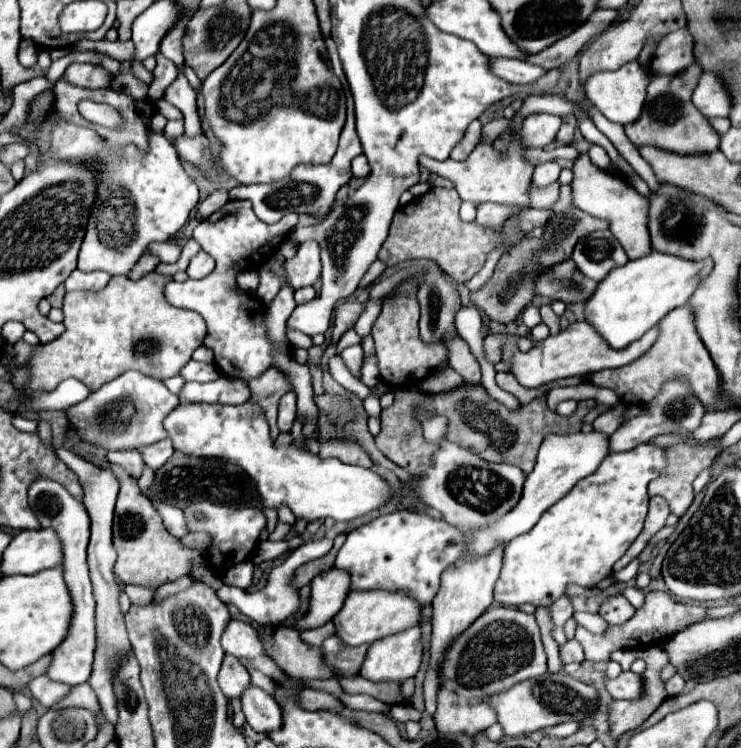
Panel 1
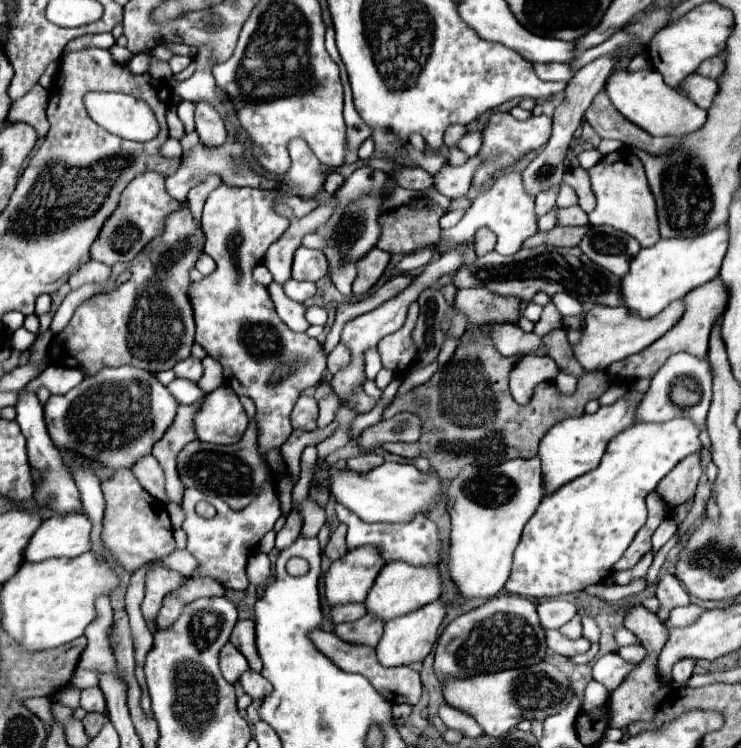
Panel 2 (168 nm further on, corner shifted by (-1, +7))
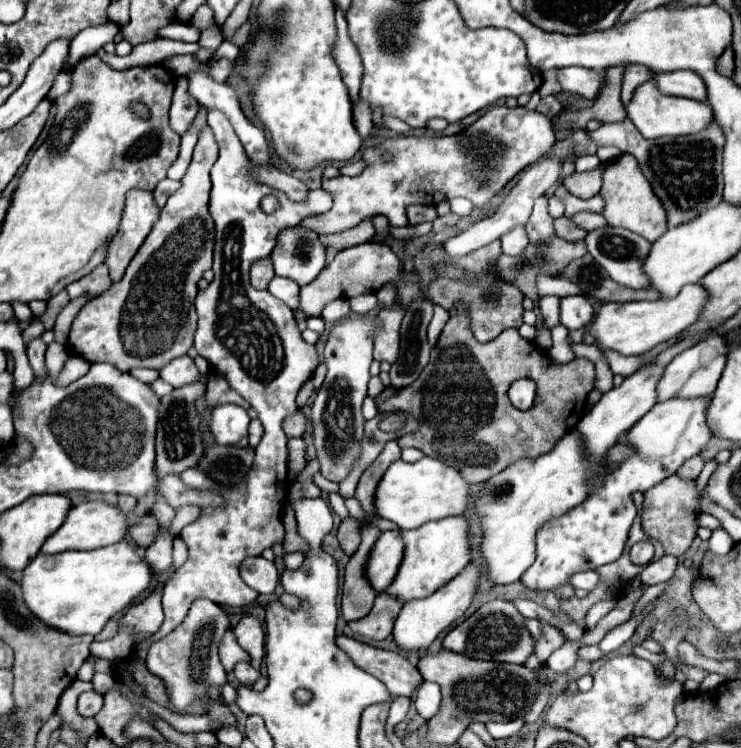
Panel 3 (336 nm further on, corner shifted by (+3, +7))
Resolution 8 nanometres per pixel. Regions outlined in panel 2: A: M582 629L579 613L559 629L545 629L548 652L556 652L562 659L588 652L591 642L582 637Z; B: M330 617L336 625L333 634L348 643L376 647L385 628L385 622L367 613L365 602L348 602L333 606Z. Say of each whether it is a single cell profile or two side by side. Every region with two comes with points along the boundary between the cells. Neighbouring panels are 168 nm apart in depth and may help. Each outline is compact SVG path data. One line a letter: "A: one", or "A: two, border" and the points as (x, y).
A: two, border (558, 630), (570, 639), (581, 637)
B: two, border (367, 613), (353, 621), (345, 621), (336, 625)

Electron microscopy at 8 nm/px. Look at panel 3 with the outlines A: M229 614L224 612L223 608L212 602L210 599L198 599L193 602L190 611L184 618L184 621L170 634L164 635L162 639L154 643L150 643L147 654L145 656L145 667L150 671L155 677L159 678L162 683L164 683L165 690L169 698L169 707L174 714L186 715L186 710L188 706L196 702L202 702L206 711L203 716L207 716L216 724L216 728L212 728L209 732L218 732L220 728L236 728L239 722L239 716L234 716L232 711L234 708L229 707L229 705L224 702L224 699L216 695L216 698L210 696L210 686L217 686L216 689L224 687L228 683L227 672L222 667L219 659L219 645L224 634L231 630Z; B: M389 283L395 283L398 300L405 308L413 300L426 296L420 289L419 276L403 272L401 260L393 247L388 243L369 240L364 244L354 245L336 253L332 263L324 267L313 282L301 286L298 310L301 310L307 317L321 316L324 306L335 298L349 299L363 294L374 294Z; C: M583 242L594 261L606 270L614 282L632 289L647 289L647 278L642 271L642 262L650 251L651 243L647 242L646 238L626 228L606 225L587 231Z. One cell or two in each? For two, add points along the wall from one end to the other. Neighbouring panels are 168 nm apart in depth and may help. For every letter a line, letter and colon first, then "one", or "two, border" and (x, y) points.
A: one
B: one
C: one

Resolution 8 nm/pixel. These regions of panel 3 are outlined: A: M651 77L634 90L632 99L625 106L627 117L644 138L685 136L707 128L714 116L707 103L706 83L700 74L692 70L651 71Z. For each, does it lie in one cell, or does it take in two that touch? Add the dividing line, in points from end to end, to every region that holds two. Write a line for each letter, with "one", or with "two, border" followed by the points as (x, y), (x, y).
A: two, border (653, 78), (655, 84), (664, 93), (689, 97), (706, 103)

